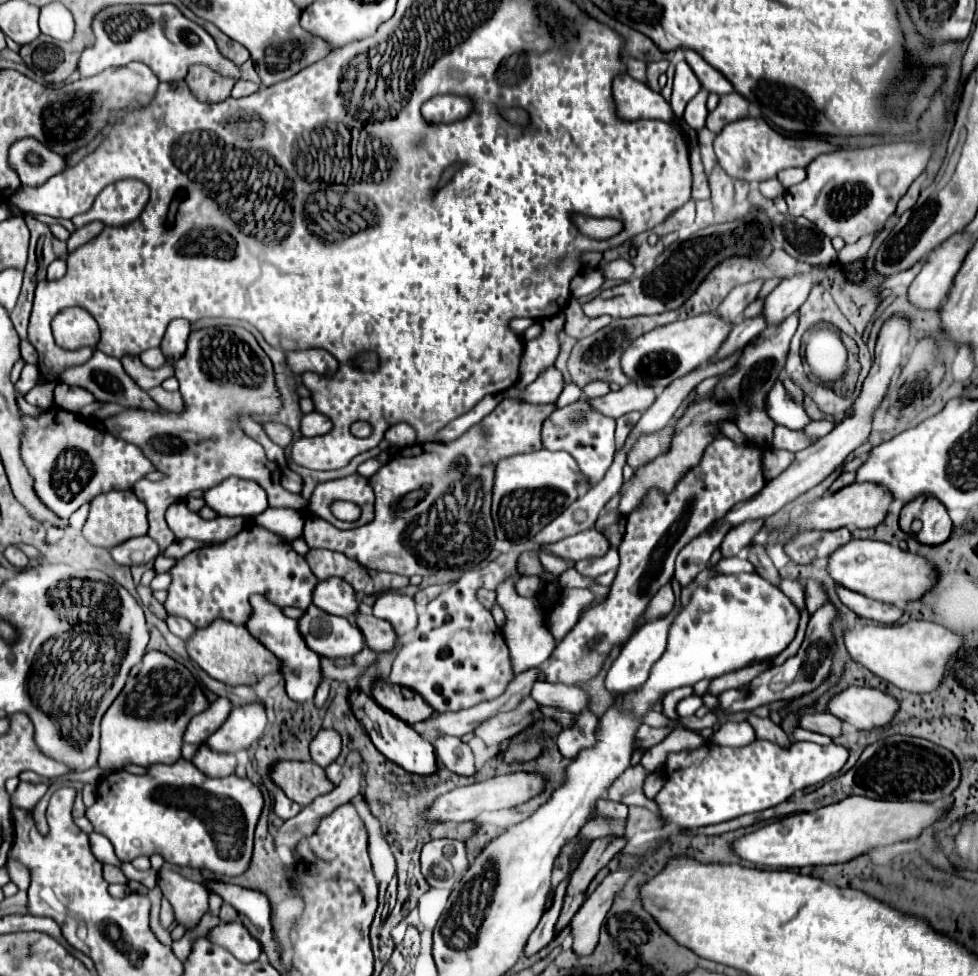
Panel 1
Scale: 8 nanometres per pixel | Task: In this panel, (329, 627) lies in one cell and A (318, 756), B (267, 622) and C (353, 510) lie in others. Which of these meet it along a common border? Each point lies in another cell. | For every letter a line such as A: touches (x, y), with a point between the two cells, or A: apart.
A: apart
B: touches (305, 640)
C: apart

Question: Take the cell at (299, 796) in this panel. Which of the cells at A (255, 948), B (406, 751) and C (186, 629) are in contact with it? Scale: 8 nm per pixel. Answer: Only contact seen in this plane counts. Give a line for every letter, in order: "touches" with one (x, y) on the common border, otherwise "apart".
A: apart
B: apart
C: apart

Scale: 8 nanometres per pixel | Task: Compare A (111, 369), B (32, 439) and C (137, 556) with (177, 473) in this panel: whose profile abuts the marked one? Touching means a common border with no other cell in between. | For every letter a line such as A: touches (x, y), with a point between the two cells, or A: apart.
A: touches (144, 410)
B: touches (131, 444)
C: touches (155, 541)

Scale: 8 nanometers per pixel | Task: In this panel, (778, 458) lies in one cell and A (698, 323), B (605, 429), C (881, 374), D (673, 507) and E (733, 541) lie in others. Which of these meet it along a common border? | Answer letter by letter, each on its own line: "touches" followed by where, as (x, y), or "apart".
A: apart
B: apart
C: touches (784, 470)
D: touches (762, 465)
E: apart

